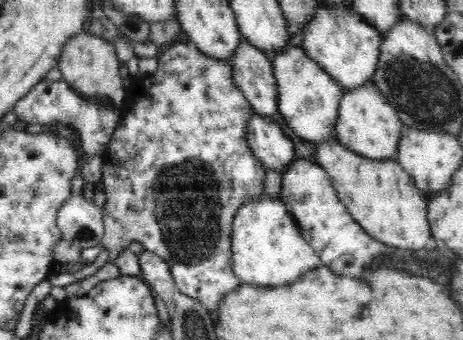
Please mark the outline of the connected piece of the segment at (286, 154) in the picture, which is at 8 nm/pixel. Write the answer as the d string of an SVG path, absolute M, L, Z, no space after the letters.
M252 112L245 129L245 139L252 154L262 161L264 168L283 175L284 168L296 158L292 140L284 134L280 124L264 115Z

